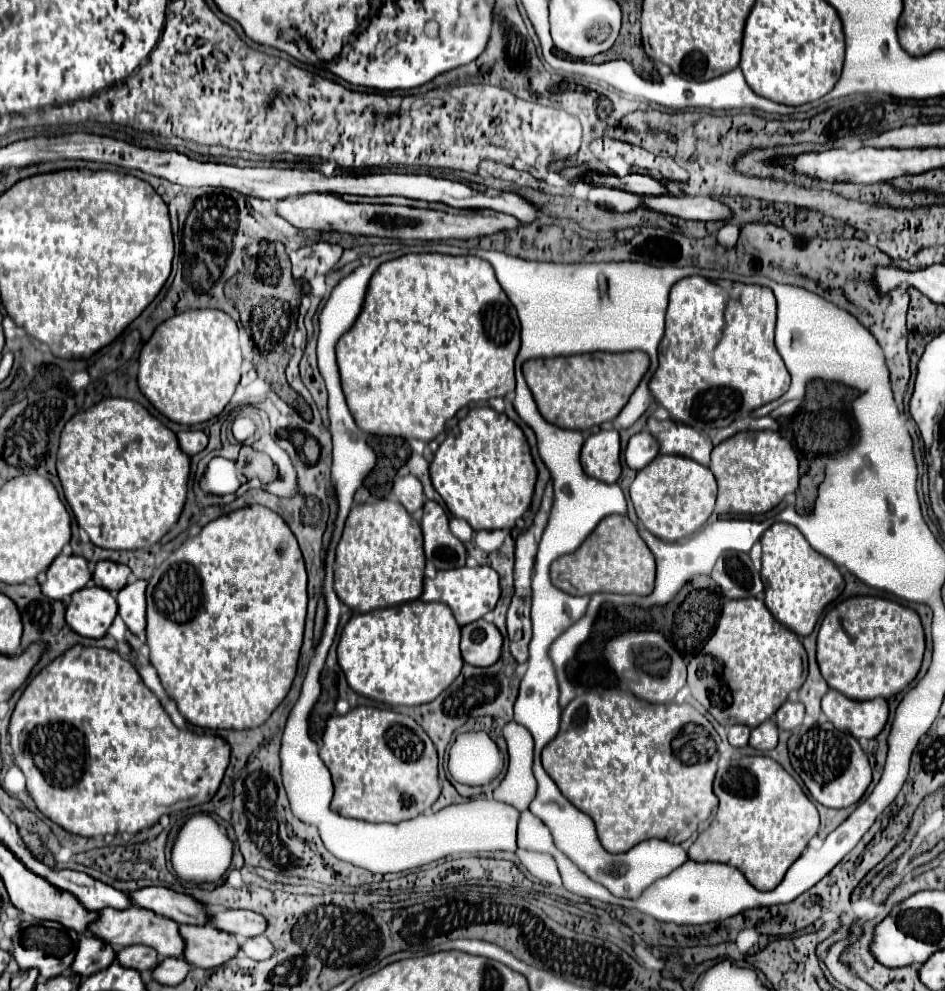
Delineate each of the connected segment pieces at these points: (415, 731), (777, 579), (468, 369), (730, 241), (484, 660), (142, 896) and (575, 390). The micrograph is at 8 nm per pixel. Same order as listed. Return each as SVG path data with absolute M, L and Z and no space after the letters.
M357 706L347 714L335 714L327 720L323 732L323 746L319 750L321 760L329 768L335 784L335 796L331 810L365 822L403 822L423 814L437 800L441 786L437 776L437 750L429 740L427 732L409 716L393 710L381 710L373 706Z
M775 522L761 536L763 546L763 568L761 580L765 586L765 604L771 614L799 636L809 636L823 612L823 608L833 602L845 588L839 568L815 552L799 528Z
M420 253L405 254L401 258L383 262L381 268L375 270L369 282L369 290L361 308L361 314L357 316L355 324L351 326L349 332L345 332L337 346L337 366L339 366L339 376L341 376L341 388L347 400L347 406L351 410L351 416L355 424L377 436L399 436L399 438L417 438L423 442L433 440L437 434L443 432L445 422L455 416L455 412L469 402L485 402L489 398L505 396L515 390L515 374L513 374L513 362L519 350L519 334L517 334L517 314L513 304L509 302L507 294L499 286L493 266L477 256L447 256L440 253Z
M725 224L725 226L717 232L717 242L719 242L719 246L731 250L731 248L737 246L739 234L741 234L741 230L739 230L735 224Z
M475 620L461 628L461 656L471 666L495 664L501 656L503 638L495 624Z
M149 886L131 894L133 904L153 910L165 918L179 924L209 924L209 914L205 906L189 894L179 894L165 886Z
M595 352L561 358L537 358L523 364L523 376L537 402L541 416L561 428L587 430L611 422L649 368L645 352Z

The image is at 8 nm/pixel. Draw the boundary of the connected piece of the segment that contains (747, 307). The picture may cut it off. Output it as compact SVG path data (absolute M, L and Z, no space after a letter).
M703 276L679 280L669 294L665 336L659 344L659 368L649 380L651 394L675 422L705 432L729 426L733 420L751 414L755 408L777 400L789 388L789 372L773 342L776 315L776 298L765 286L731 280L713 282Z

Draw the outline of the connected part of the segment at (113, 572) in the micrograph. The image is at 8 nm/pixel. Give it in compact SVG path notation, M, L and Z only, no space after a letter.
M101 560L101 562L95 564L91 580L105 590L121 590L127 582L129 572L131 570L125 564L115 564L111 560Z

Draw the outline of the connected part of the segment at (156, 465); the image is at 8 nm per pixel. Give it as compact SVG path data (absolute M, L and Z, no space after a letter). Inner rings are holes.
M105 398L99 404L91 406L85 412L77 412L63 428L61 432L61 440L59 440L59 450L57 450L57 474L63 486L63 494L65 500L69 502L75 520L79 524L79 528L83 528L87 532L87 536L91 536L91 542L99 548L109 548L109 550L137 550L137 548L149 548L153 544L157 544L167 532L169 528L177 522L183 504L185 504L185 496L187 496L187 480L189 480L189 458L181 452L179 444L177 444L177 436L163 426L155 416L151 416L139 402L127 400L127 398Z

